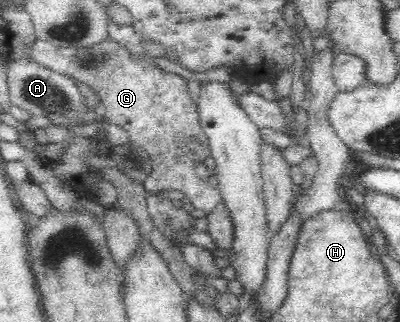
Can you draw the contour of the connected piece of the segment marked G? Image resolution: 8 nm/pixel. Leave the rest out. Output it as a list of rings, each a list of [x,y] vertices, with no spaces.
[[[110,36],[97,42],[94,46],[86,45],[84,47],[60,46],[38,40],[34,44],[34,48],[30,50],[30,55],[32,55],[32,60],[42,66],[65,74],[79,84],[84,84],[92,89],[98,94],[100,102],[104,105],[105,114],[102,119],[110,122],[110,124],[123,127],[129,132],[130,140],[148,150],[150,157],[152,157],[154,172],[143,184],[146,191],[180,190],[186,194],[186,199],[192,208],[204,212],[206,216],[219,202],[224,201],[218,188],[212,188],[208,181],[202,182],[196,174],[196,166],[202,164],[206,158],[210,158],[212,151],[210,151],[208,144],[208,135],[201,128],[198,109],[196,109],[196,104],[190,96],[188,80],[184,76],[164,70],[146,50],[141,53],[132,50]]]

